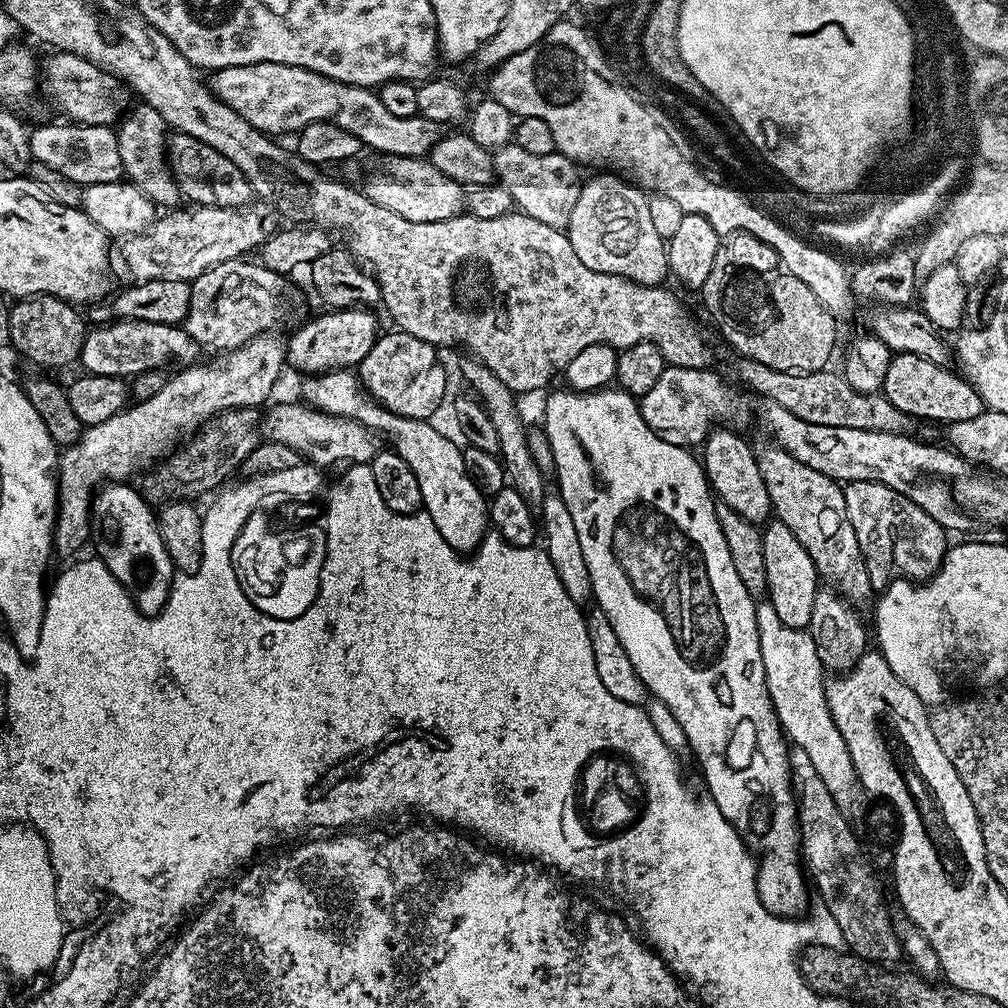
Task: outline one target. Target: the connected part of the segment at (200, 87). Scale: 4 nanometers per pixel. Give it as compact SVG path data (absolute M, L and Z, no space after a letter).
M262 62L220 68L213 71L211 76L208 87L198 75L191 75L189 91L200 93L208 106L218 103L228 105L264 135L294 134L308 124L333 121L343 133L353 139L358 138L362 143L386 153L386 156L416 159L427 157L440 139L436 124L419 115L410 118L394 116L373 89L340 83L304 67Z

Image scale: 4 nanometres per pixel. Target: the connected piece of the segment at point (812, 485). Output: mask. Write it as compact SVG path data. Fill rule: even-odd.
M771 447L759 449L756 461L758 470L762 470L762 482L766 482L766 490L770 494L773 513L794 530L794 536L802 546L806 546L817 572L825 581L839 585L849 601L871 601L872 576L860 549L861 533L854 530L846 510L844 488L832 477L806 466L784 448Z

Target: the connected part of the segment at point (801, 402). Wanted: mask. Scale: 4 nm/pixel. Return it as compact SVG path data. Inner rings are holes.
M747 358L737 359L736 372L757 392L765 396L765 401L786 406L790 414L798 414L802 422L814 422L818 426L850 426L875 431L887 431L898 419L896 407L883 395L864 396L855 392L848 385L847 379L838 377L832 370L818 372L783 372L770 366L762 366L762 362L754 362Z

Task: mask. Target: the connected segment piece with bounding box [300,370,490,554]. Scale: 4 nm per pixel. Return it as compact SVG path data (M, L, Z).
M333 370L309 375L305 379L308 381L300 388L304 395L301 396L303 403L332 416L356 420L377 433L385 432L396 443L393 444L394 450L408 463L410 470L414 470L414 478L418 478L418 486L422 490L423 511L434 518L438 534L442 534L444 541L456 552L475 553L490 528L489 501L470 478L461 445L458 446L450 437L443 436L427 419L400 416L384 408L376 400L365 398L359 379L348 372L351 371Z

